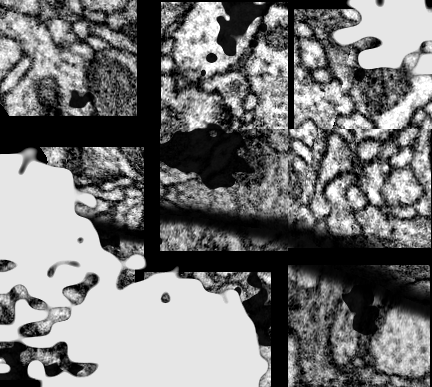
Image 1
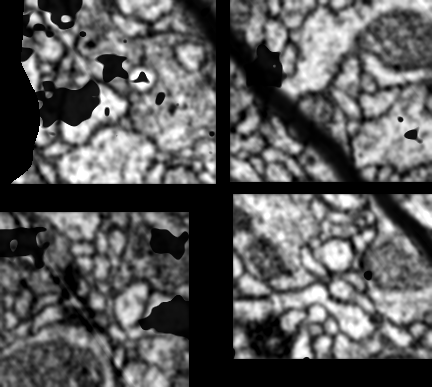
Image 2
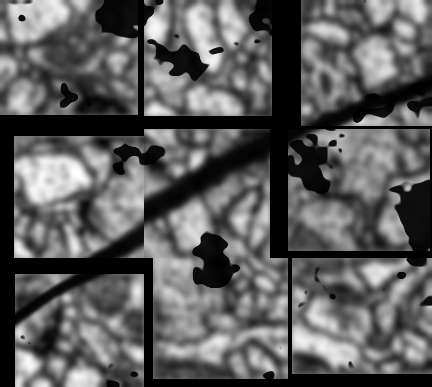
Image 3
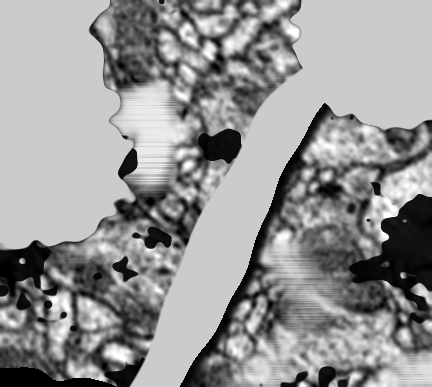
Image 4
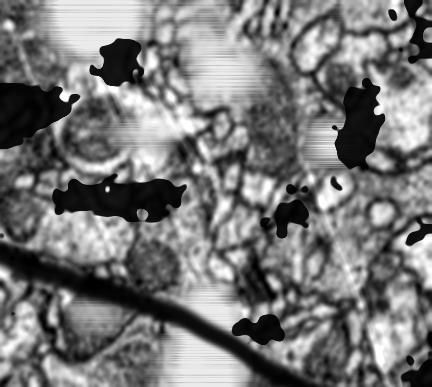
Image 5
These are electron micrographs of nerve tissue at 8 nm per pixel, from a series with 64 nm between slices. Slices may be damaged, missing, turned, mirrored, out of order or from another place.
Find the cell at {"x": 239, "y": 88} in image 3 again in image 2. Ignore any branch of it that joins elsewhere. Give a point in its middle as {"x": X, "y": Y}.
{"x": 275, "y": 37}

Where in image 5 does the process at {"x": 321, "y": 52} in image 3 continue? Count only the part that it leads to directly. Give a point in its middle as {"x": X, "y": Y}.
{"x": 147, "y": 161}

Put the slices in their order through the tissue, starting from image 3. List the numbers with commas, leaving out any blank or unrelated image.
3, 1, 4, 5, 2

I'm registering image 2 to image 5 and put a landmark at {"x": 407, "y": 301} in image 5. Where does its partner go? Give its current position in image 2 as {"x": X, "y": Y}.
{"x": 103, "y": 153}

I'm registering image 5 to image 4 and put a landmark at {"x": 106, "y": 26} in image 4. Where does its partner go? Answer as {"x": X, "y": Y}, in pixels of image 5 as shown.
{"x": 305, "y": 119}

